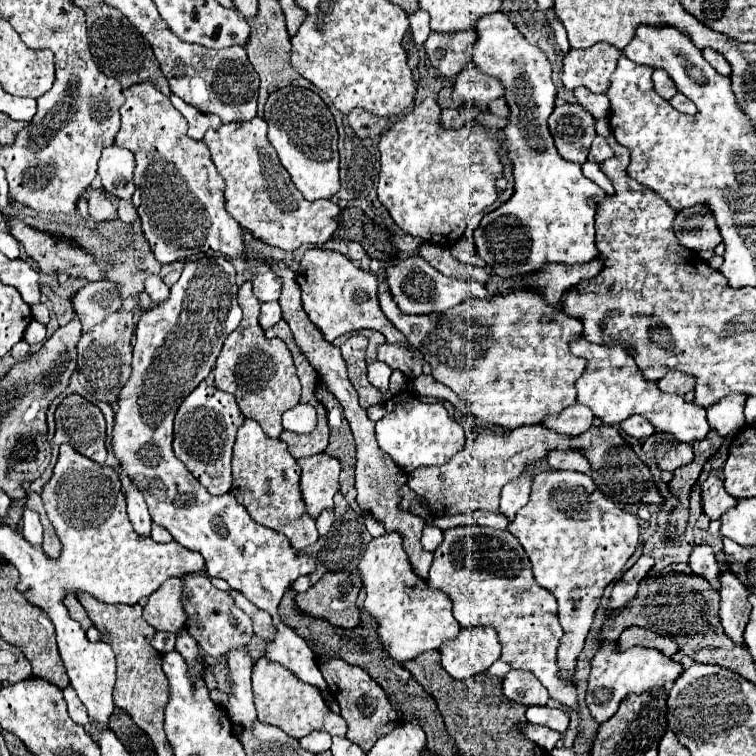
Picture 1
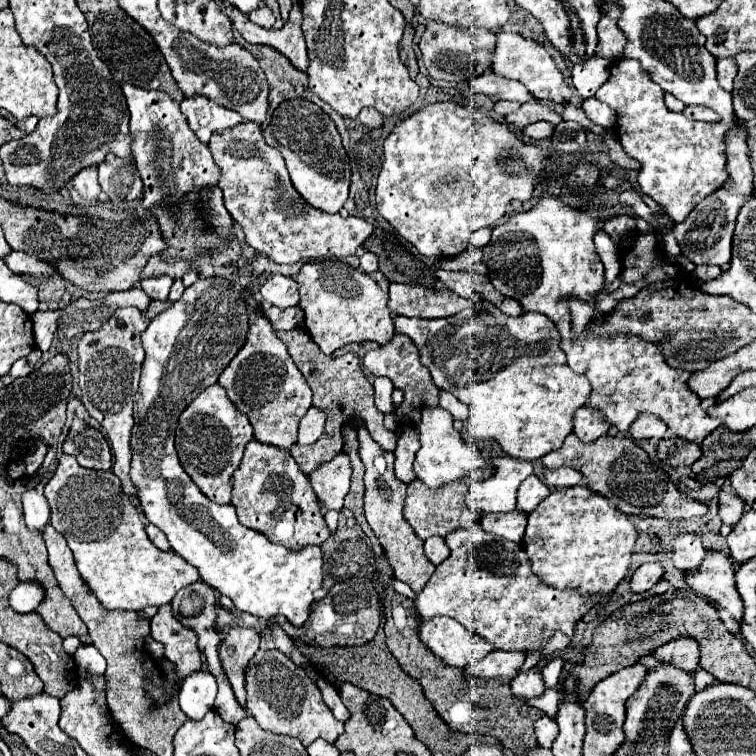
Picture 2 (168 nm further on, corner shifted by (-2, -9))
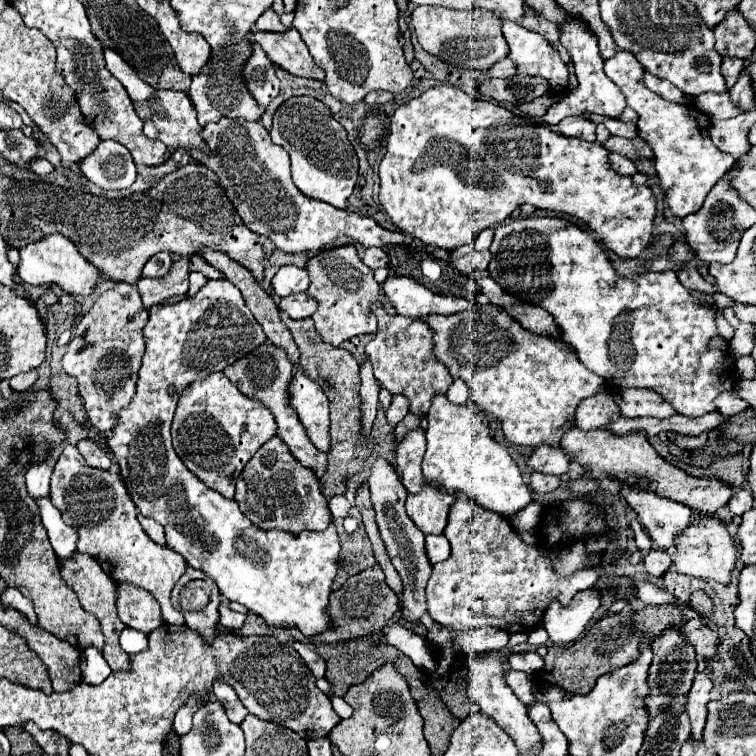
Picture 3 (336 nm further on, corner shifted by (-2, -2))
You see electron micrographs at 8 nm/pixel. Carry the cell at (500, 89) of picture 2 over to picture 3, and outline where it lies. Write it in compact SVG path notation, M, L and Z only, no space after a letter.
M508 58L496 62L496 64L488 70L488 74L490 74L492 78L508 78L508 76L512 76L514 72L516 72L516 64L514 64L512 60L508 60Z

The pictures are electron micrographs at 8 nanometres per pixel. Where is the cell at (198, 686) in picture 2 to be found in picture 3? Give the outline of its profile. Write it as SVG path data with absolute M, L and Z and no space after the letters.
M192 696L192 698L188 700L188 704L182 706L182 708L176 712L176 718L174 718L174 732L178 738L184 736L184 734L188 734L188 730L192 728L192 714L194 714L200 706L204 706L204 704L198 702L196 696Z

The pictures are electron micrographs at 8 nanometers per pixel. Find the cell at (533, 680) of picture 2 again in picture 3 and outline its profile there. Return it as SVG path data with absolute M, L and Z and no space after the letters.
M520 652L520 654L512 654L510 656L510 668L512 670L522 670L526 674L534 674L536 670L540 670L544 666L544 660L540 654L536 652Z

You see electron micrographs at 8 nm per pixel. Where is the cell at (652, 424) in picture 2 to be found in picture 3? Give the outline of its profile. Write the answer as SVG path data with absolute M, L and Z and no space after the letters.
M620 388L612 392L616 404L620 406L622 416L640 418L640 416L656 416L656 418L670 418L676 410L656 392L648 388Z

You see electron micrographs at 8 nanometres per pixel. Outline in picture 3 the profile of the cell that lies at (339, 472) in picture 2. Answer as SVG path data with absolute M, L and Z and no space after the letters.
M364 356L364 362L360 366L360 396L362 396L362 410L364 410L364 426L362 426L362 434L368 436L372 430L372 422L376 418L376 410L378 410L378 392L380 392L380 384L372 374L372 364L370 360Z

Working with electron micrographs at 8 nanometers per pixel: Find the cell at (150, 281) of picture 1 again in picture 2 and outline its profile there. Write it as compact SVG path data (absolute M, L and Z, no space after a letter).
M162 275L162 277L150 277L150 279L142 279L140 281L142 291L150 297L150 299L158 299L158 301L166 301L170 287L172 287L172 279Z

